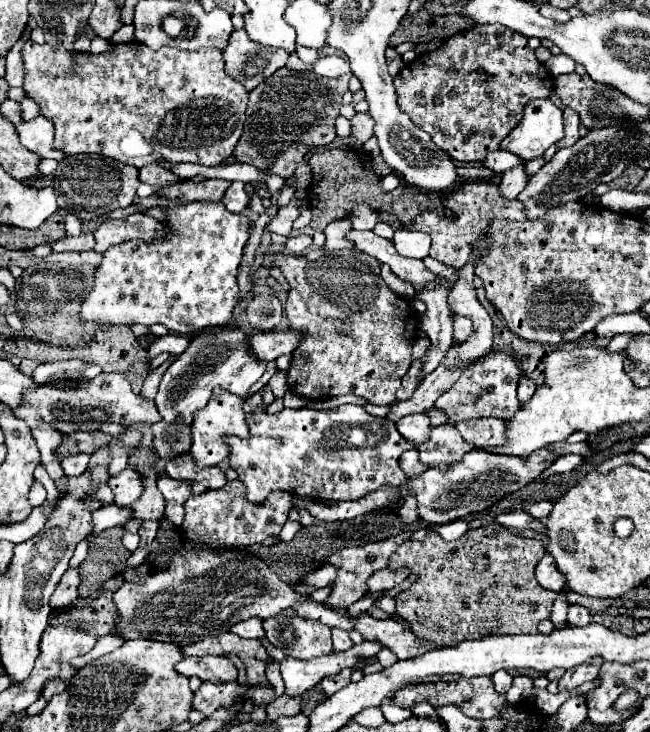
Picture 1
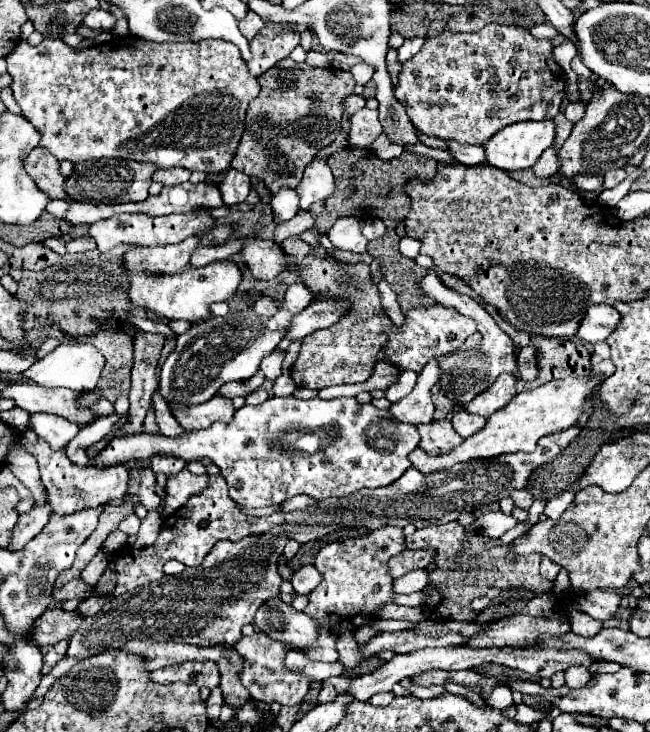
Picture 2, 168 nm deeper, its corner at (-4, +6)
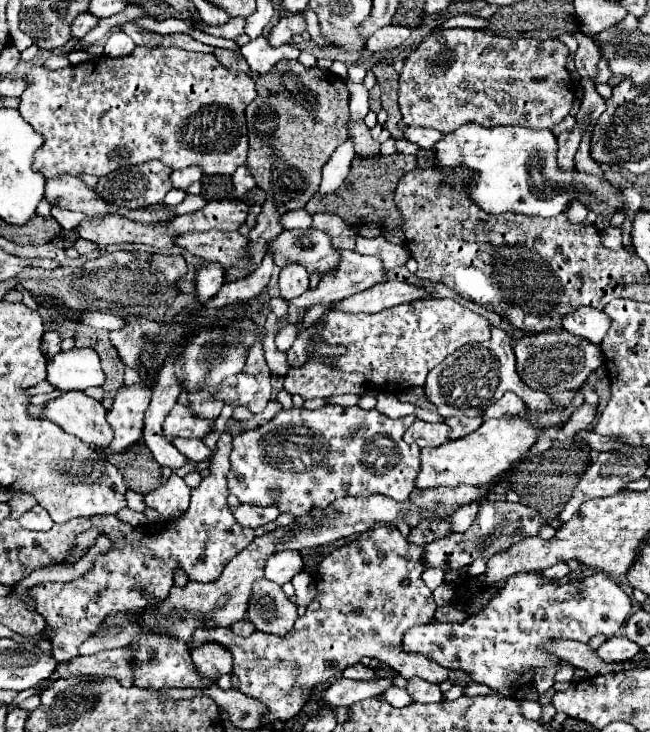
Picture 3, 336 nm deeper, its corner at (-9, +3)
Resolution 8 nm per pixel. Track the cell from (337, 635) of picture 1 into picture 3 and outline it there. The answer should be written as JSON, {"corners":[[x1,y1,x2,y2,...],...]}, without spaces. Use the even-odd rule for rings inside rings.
{"corners":[[357,663,357,665,349,667,349,669,345,669,343,671,343,677,345,679,357,679,357,681,373,681,375,679,375,673,373,673,371,667,365,667,365,665]]}

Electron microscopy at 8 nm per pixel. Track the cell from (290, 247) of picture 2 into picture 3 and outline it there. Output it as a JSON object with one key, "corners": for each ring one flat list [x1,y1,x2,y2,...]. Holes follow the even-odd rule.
{"corners":[[287,265,279,275,279,289,285,301,301,297,309,289,309,273,301,265]]}

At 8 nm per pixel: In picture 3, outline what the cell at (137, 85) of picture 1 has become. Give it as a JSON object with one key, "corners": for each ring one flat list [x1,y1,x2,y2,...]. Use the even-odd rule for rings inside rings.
{"corners":[[135,47,135,51,127,57,119,57,119,59,111,59,107,55,89,59,87,63,81,65,71,65,65,69,57,69,57,71,47,71,45,67,37,65,31,67,29,73,29,87,25,89,25,93,21,95,21,105,19,105,19,113,21,117,37,131,43,135,43,145,41,149,37,149,37,153,33,155,33,169,37,169,43,177,61,177,61,175,73,175,79,177,83,173,87,175,95,175,95,177,103,177,113,173,119,167,125,165,137,165,137,163,145,163,151,159,159,159,165,165,169,165,171,169,183,169,189,165,199,165,203,167,205,175,231,175,237,167,245,165,247,161,247,125,245,125,245,107,257,97,253,79,245,73,235,73,225,69,215,55,205,55,205,53,193,53,193,51,185,51,185,49,177,49,177,47,159,47,159,49,147,49,147,47]]}

